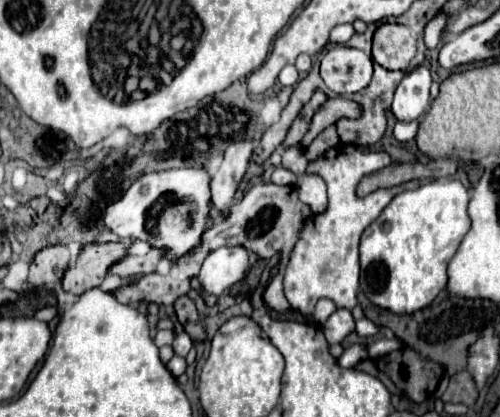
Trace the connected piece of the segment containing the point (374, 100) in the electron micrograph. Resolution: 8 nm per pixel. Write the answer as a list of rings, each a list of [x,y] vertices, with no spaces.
[[[374,65],[374,79],[370,81],[370,85],[364,91],[360,91],[360,99],[352,99],[362,109],[360,117],[357,119],[342,118],[335,124],[342,143],[370,147],[384,135],[386,130],[386,113],[384,111],[386,111],[386,107],[390,107],[392,95],[402,77],[404,77],[402,71],[386,71],[384,67]]]

